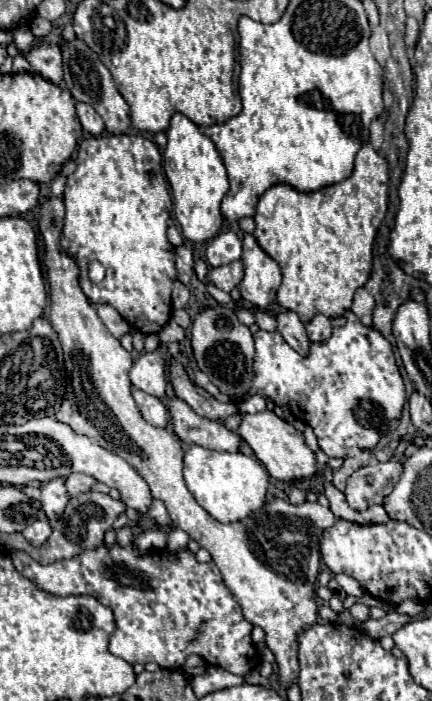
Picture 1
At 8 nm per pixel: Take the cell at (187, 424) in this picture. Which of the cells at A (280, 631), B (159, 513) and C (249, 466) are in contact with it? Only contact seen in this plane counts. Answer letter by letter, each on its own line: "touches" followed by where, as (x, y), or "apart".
A: touches (179, 439)
B: apart
C: touches (212, 449)

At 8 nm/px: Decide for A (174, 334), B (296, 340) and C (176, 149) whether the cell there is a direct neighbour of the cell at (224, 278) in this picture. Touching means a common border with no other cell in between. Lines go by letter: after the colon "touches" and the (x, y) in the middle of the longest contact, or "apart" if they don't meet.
A: apart
B: apart
C: apart

